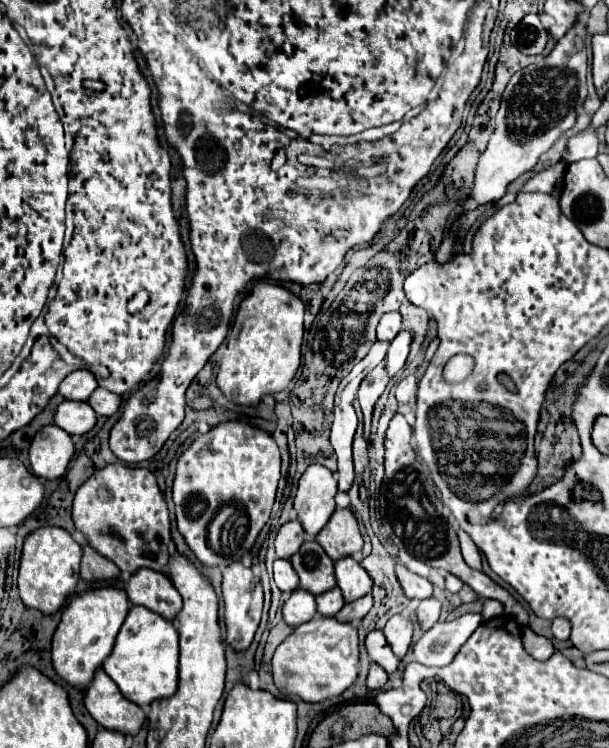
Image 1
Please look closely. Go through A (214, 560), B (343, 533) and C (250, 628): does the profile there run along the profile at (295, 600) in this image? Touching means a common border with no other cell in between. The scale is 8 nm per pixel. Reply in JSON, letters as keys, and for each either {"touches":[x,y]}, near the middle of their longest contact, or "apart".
{"A":"apart","B":"apart","C":"apart"}

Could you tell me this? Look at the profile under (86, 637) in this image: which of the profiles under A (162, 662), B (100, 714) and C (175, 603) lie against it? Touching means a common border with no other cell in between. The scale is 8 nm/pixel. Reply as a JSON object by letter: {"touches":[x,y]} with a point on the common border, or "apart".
{"A":{"touches":[115,638]},"B":{"touches":[92,680]},"C":{"touches":[126,592]}}

